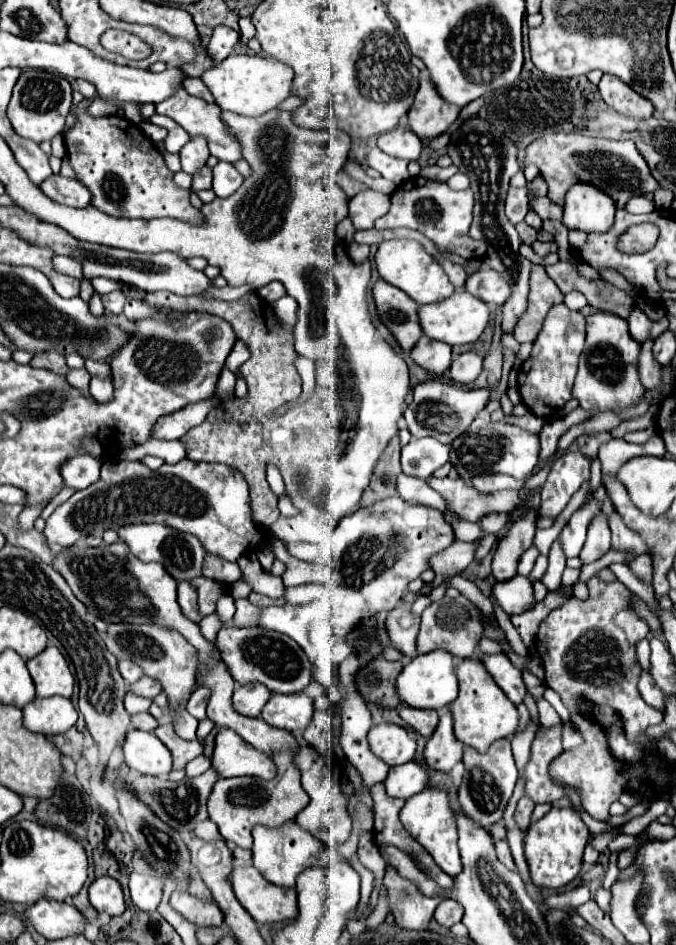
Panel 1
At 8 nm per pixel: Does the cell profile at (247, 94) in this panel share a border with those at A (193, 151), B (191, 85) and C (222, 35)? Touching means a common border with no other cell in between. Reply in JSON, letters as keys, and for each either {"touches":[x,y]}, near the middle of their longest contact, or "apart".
{"A":"apart","B":{"touches":[208,89]},"C":{"touches":[226,57]}}

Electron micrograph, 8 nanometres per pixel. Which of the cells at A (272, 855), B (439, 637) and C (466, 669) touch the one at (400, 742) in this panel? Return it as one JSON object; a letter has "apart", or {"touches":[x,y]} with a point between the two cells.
{"A":"apart","B":"apart","C":"apart"}

